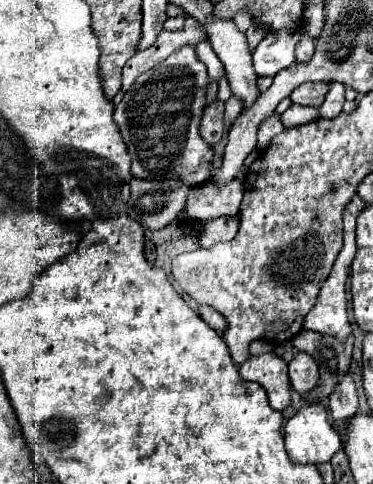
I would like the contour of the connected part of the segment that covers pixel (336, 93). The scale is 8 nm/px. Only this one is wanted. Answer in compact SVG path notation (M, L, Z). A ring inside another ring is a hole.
M330 83L328 95L320 107L320 117L336 117L342 111L342 103L344 103L344 85Z

